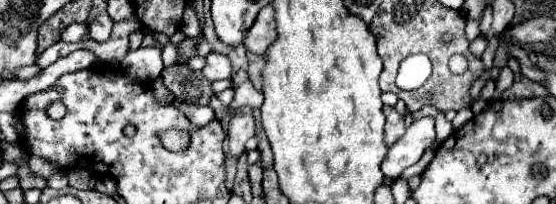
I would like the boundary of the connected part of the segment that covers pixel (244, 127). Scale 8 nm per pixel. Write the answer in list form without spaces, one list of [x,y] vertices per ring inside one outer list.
[[[237,113],[229,121],[227,127],[227,139],[229,139],[229,151],[239,157],[245,149],[245,141],[255,135],[255,119],[251,113]]]

